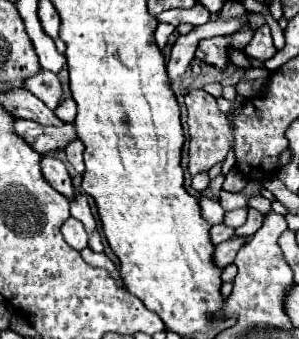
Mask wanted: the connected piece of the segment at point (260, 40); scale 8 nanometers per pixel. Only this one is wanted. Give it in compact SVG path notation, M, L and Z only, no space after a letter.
M267 25L259 27L255 31L255 37L251 39L251 43L245 47L245 55L249 59L257 59L257 61L267 61L277 53L273 39L271 39L271 31Z

